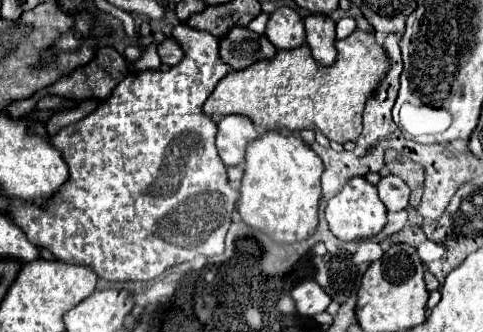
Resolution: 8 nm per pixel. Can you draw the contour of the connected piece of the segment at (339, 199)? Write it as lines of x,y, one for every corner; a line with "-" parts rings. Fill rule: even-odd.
353,177
345,183
339,195
335,195
327,207
325,217
329,223
329,231
339,237
341,241
359,241
359,239
371,239
377,233
383,231
387,225
387,209
383,201
377,197
377,187
367,183
363,177

